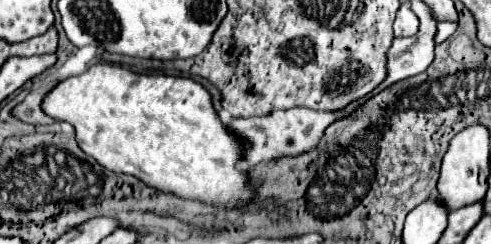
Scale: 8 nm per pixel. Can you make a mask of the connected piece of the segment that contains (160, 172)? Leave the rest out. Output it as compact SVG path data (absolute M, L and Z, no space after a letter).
M99 62L95 66L91 66L89 70L85 70L83 74L79 76L71 76L63 82L57 84L55 90L51 90L51 94L45 96L45 102L43 102L43 110L55 118L55 120L65 120L69 124L75 126L77 130L77 144L81 146L81 150L85 154L89 154L91 158L95 158L101 166L105 166L107 170L113 170L113 172L121 172L121 174L131 174L135 178L139 178L145 186L149 188L155 188L159 192L165 192L165 194L173 194L173 196L179 196L179 198L185 198L185 200L199 200L203 204L209 204L209 206L217 206L217 208L245 208L249 206L255 196L257 196L257 186L255 182L251 180L249 172L241 170L239 168L239 162L243 160L245 152L249 150L249 142L245 142L241 136L233 134L217 116L213 104L211 104L211 94L195 80L191 78L183 78L183 76L165 76L165 74L137 74L137 72L131 72L127 68L121 68L121 66L113 66L113 64L107 64L107 62Z

